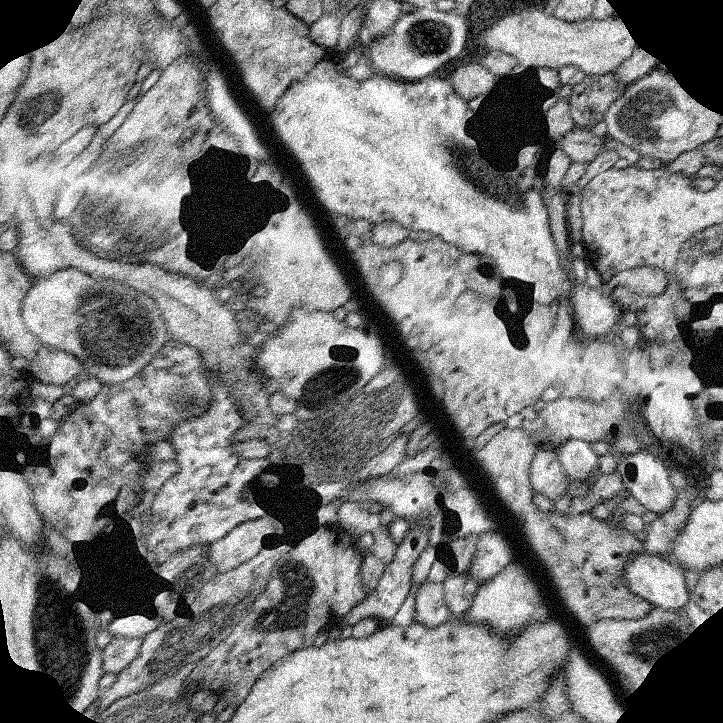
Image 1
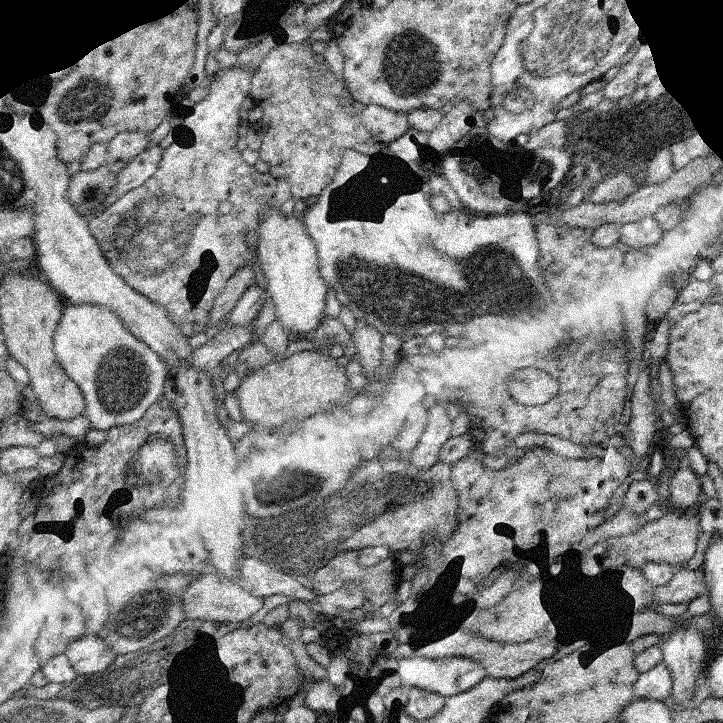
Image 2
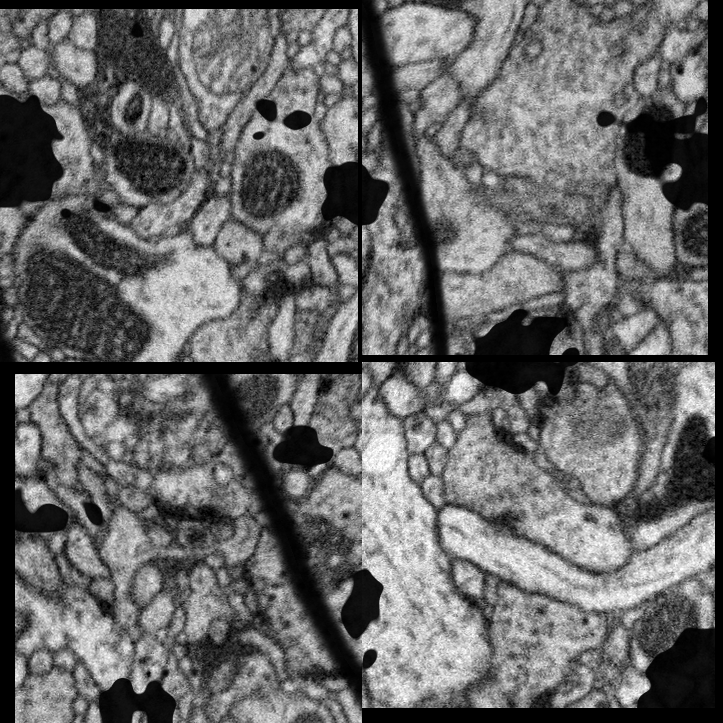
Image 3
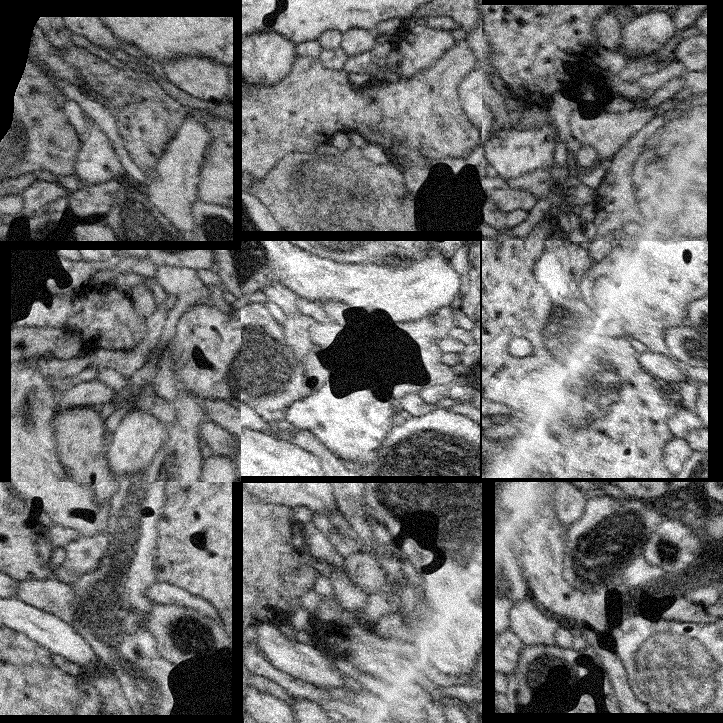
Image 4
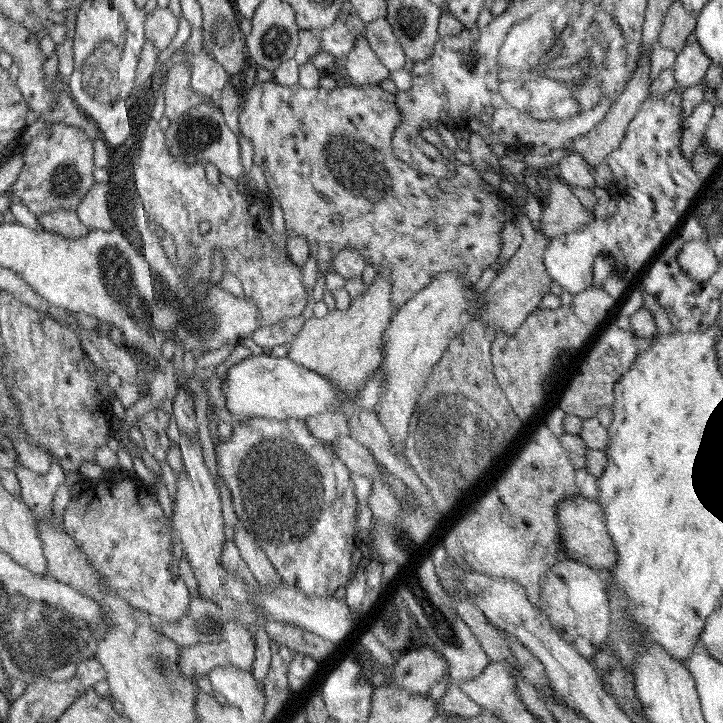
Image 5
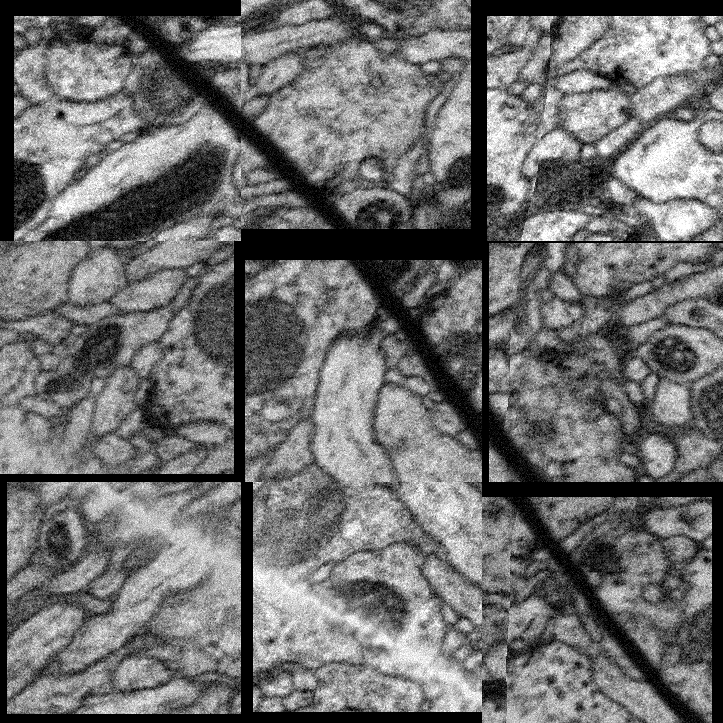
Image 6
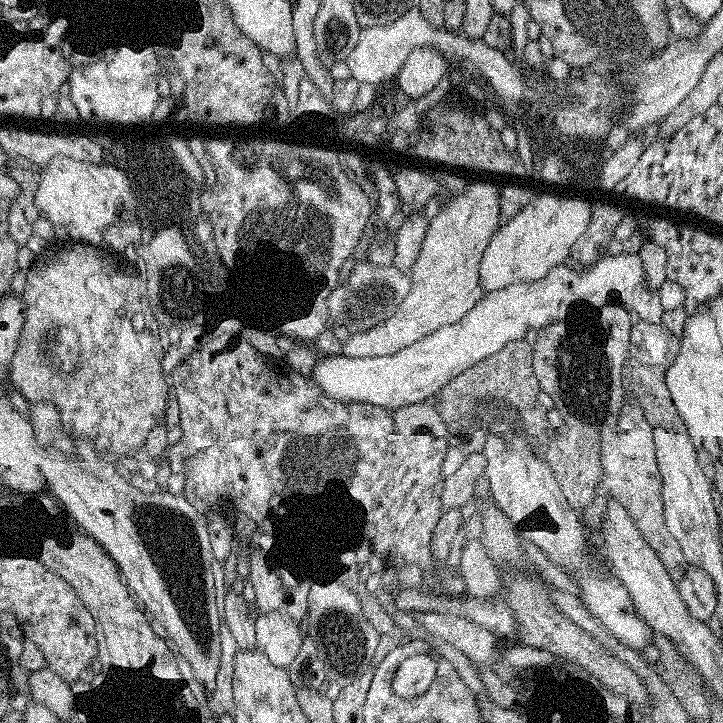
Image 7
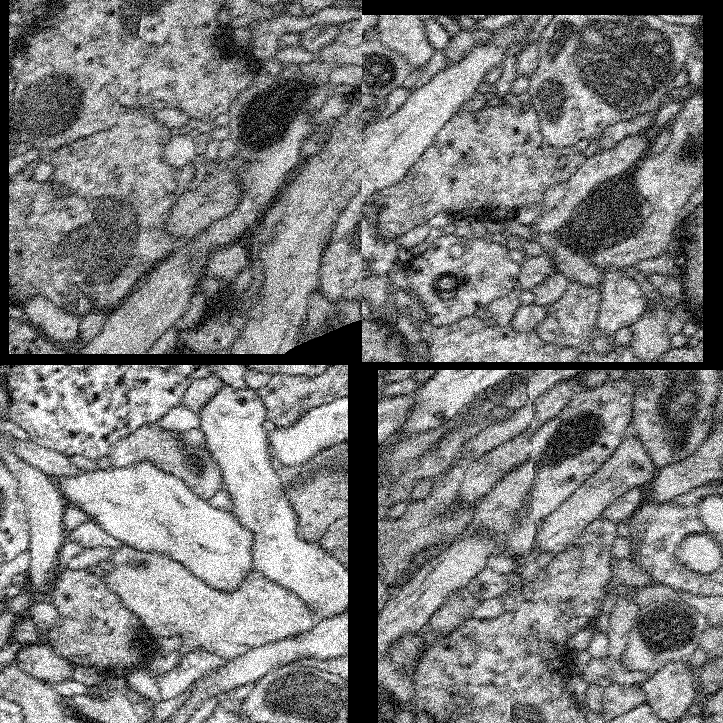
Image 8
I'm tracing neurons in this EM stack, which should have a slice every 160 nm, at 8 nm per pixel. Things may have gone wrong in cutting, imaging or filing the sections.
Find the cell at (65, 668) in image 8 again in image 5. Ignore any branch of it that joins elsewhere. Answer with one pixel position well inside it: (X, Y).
(365, 67)

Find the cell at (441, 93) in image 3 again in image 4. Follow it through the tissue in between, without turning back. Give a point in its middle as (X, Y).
(238, 422)

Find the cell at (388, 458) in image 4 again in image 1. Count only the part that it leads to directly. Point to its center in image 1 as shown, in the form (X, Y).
(425, 156)

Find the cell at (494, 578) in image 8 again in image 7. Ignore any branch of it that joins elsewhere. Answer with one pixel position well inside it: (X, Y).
(461, 486)

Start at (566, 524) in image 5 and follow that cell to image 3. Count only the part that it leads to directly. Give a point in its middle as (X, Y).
(466, 536)

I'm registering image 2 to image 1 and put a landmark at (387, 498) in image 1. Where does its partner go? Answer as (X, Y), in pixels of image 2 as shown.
(327, 615)

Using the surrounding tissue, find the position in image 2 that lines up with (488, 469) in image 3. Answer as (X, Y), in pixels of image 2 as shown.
(373, 660)

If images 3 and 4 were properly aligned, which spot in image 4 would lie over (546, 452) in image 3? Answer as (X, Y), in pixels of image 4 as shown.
(310, 164)

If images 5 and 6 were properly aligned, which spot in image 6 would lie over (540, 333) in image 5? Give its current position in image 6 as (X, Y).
(407, 587)

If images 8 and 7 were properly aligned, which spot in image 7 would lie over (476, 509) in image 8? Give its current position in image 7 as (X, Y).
(565, 466)

